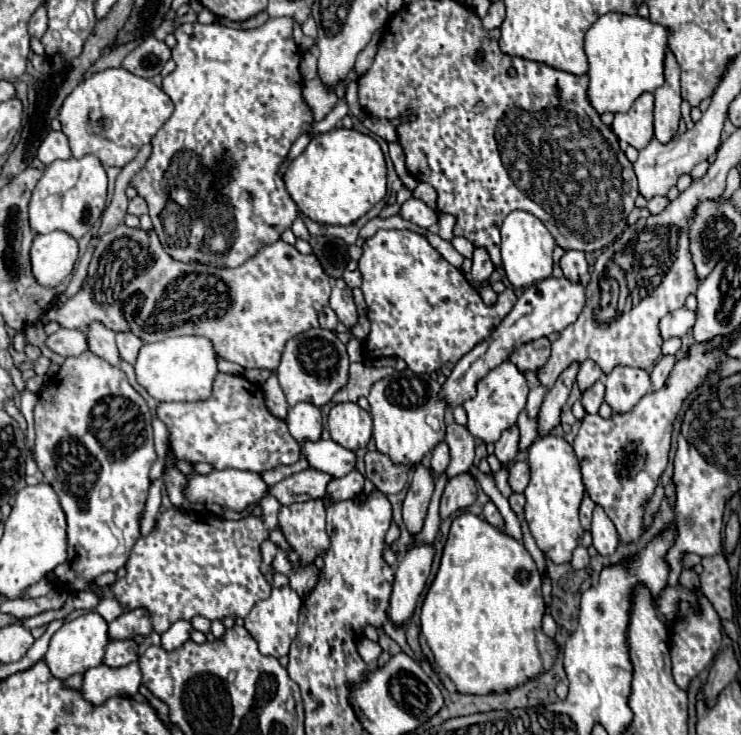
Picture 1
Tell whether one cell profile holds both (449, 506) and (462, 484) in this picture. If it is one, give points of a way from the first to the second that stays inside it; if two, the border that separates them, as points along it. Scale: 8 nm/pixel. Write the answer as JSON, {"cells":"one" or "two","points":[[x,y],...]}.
{"cells":"one","points":[[453,497]]}

